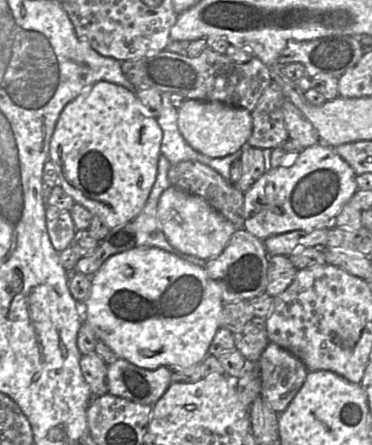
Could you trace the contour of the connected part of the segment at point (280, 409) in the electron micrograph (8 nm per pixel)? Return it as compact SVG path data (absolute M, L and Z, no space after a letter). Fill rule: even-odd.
M269 342L256 364L261 380L261 396L276 414L282 414L302 387L308 370L304 363Z

